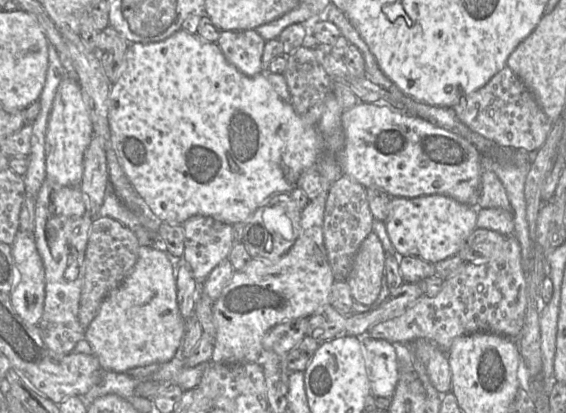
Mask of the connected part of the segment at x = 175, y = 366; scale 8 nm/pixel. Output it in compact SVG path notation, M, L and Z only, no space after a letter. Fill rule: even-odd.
M177 353L172 360L160 366L159 370L152 375L152 380L171 382L181 387L184 391L196 388L209 362L201 363L194 368L188 368L184 366L185 359Z

